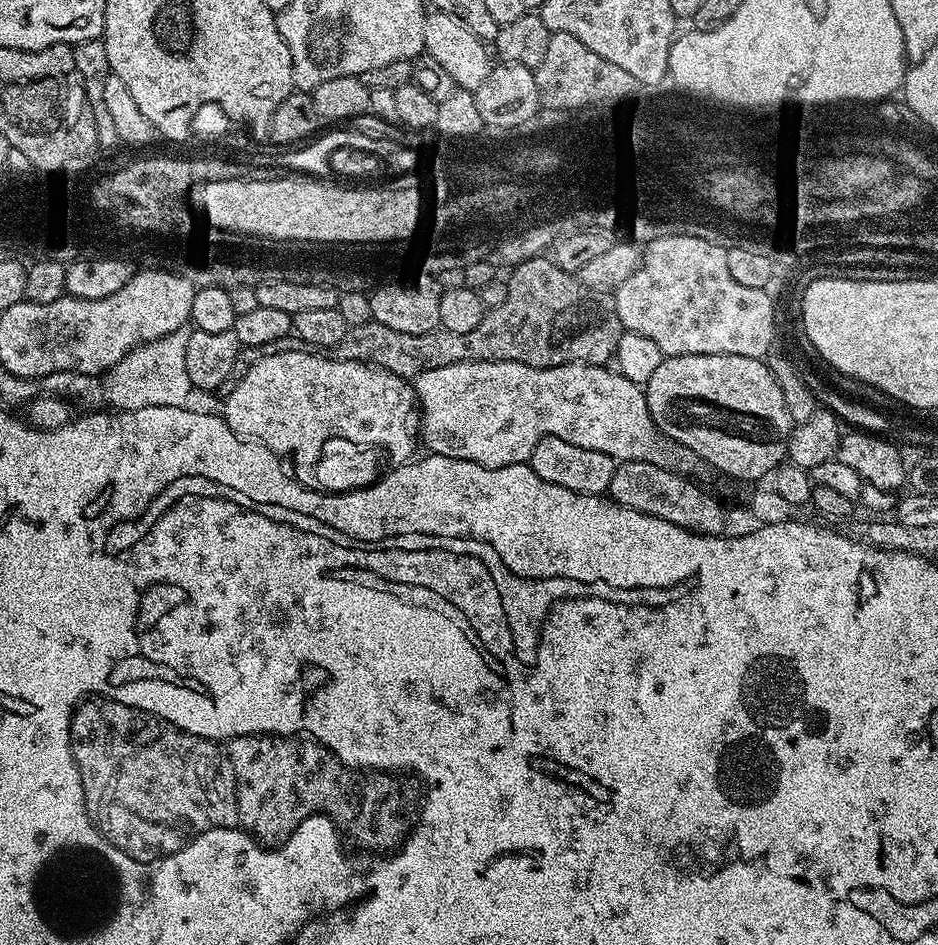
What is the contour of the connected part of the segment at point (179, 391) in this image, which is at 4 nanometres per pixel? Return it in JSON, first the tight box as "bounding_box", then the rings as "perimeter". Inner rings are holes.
{"bounding_box":[42,327,194,412],"perimeter":[[[183,327],[166,334],[161,340],[140,344],[97,380],[77,372],[50,374],[42,381],[43,391],[53,396],[71,398],[73,401],[85,400],[86,403],[92,404],[88,406],[103,406],[108,410],[122,412],[142,410],[142,406],[183,408],[189,403],[188,395],[193,395],[194,392],[190,378],[186,375],[188,333],[189,329]]]}

